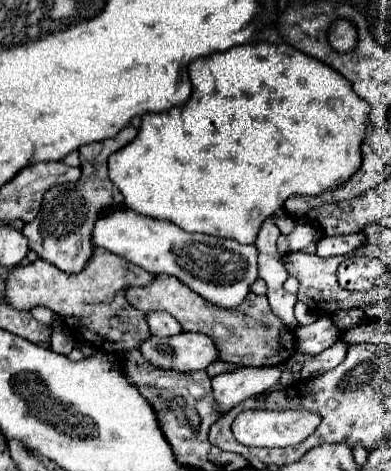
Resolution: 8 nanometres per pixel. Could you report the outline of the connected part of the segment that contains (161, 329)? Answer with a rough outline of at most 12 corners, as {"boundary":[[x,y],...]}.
{"boundary":[[150,312],[150,332],[174,336],[182,332],[176,318],[168,312]]}

